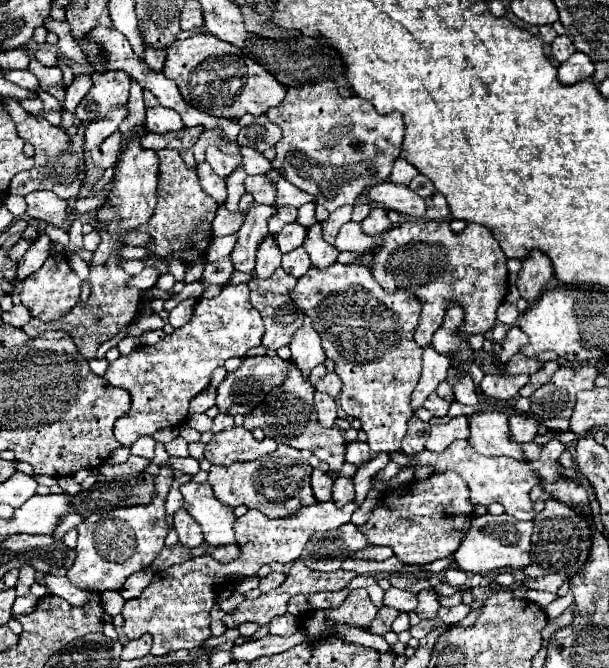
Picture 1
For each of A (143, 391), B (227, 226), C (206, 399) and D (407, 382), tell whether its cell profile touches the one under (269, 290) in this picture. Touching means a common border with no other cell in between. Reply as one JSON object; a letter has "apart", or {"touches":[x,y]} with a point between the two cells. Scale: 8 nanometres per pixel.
{"A":{"touches":[257,311]},"B":"apart","C":"apart","D":{"touches":[295,302]}}

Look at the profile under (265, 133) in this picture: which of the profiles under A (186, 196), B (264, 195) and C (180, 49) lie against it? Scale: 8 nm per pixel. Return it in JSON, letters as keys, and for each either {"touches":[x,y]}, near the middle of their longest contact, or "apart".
{"A":"apart","B":"apart","C":{"touches":[251,115]}}

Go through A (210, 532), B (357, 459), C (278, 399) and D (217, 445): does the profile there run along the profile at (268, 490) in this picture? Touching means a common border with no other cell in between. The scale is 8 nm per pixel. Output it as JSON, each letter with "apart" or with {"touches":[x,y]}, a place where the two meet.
{"A":{"touches":[217,497]},"B":"apart","C":{"touches":[289,445]},"D":{"touches":[247,460]}}

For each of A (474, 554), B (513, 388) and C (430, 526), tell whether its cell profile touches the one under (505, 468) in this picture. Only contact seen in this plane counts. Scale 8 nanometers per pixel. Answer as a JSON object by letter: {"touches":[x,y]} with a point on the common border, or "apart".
{"A":{"touches":[517,518]},"B":"apart","C":{"touches":[463,481]}}

